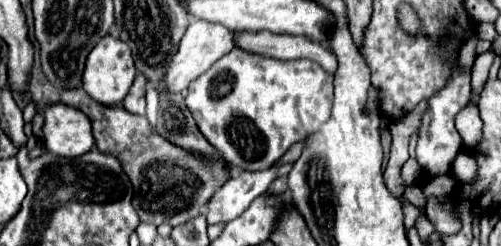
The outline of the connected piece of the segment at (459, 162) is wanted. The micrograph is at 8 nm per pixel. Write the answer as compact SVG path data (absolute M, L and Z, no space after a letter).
M462 150L462 152L458 154L458 158L454 160L452 172L454 172L454 176L456 176L458 180L462 180L462 182L470 182L470 180L474 180L474 178L476 178L476 172L478 172L476 158L474 158L470 152Z

